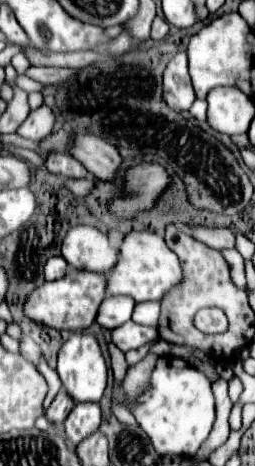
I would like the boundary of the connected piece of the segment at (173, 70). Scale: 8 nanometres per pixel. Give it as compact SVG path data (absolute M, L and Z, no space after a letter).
M177 53L163 75L163 101L175 111L187 111L195 101L195 91L187 71L187 55Z

